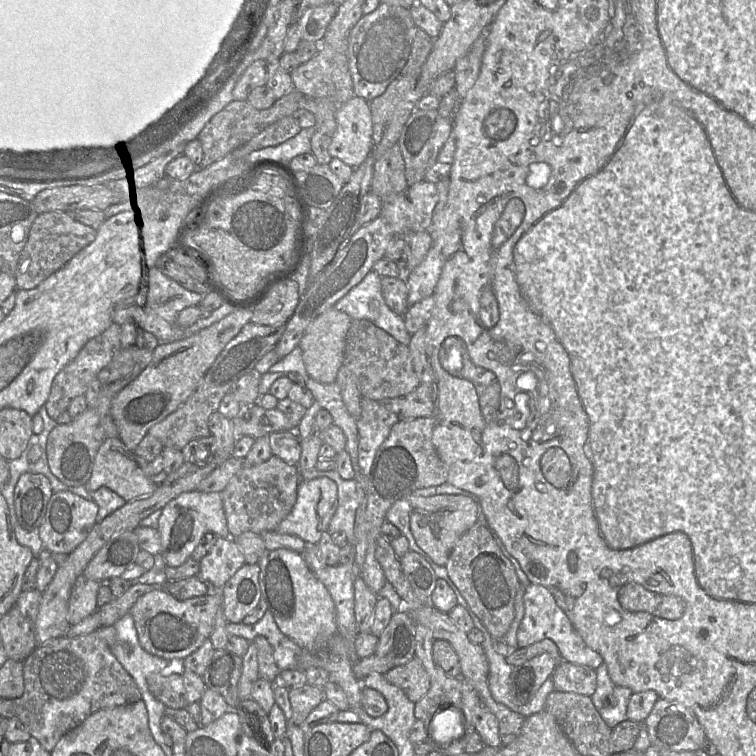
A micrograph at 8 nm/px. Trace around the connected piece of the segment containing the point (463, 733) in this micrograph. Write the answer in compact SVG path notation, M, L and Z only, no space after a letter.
M454 706L442 709L437 712L427 725L427 740L432 750L437 750L430 742L430 738L435 742L444 745L456 740L465 740L471 734L468 732L468 724L461 710Z

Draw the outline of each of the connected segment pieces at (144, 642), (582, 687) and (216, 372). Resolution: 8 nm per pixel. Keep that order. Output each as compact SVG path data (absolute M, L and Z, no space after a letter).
M155 589L142 595L132 606L132 615L140 645L150 654L179 664L209 639L214 630L215 616L221 606L220 593L187 600L178 600L164 589Z
M560 661L551 676L554 688L591 697L597 686L596 671L588 666Z
M252 321L224 347L206 372L191 397L164 421L152 427L148 434L156 437L164 447L183 449L191 440L209 437L209 418L218 410L222 399L231 391L236 382L252 369L260 359L274 350L286 328L285 325L259 325Z

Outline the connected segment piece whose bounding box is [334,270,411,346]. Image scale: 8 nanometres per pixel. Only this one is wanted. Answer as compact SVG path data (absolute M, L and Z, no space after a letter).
M370 271L359 284L350 289L334 308L345 312L353 320L372 322L398 342L409 346L411 335L406 330L404 317L387 306L382 295L381 276L375 271Z

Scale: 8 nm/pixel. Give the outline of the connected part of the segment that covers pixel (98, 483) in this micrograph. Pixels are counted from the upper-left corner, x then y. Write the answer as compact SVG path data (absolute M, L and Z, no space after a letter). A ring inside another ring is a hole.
M119 437L108 438L98 449L90 477L84 486L89 492L94 492L100 487L109 488L126 502L148 496L157 488L149 465L149 462L129 450Z

